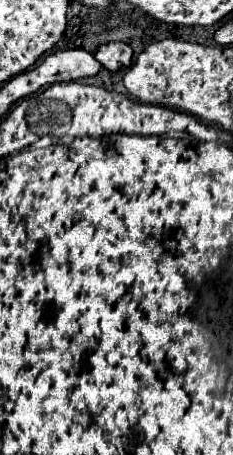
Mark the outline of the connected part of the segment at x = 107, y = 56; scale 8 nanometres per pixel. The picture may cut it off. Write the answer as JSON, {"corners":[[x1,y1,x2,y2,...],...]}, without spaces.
{"corners":[[107,43,101,45,99,51,95,53,97,61,109,69,109,71,119,71,123,67,129,67,133,61,133,49,125,43]]}

